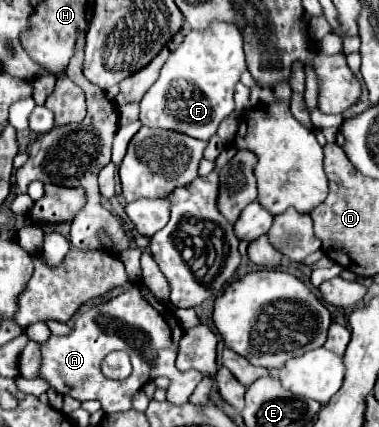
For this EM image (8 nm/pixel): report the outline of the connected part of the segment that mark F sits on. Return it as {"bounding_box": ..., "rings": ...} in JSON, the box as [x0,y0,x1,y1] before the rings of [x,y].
{"bounding_box":[139,22,247,140],"rings":[[[213,22],[209,32],[187,32],[183,42],[165,60],[157,82],[141,100],[139,122],[149,128],[163,128],[209,140],[223,118],[235,110],[233,92],[241,74],[247,70],[243,38],[235,24]]]}

